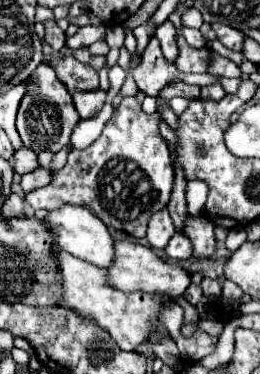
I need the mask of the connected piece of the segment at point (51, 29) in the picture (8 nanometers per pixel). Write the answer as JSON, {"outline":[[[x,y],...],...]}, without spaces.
{"outline":[[[46,22],[44,42],[52,46],[52,50],[62,50],[66,44],[66,34],[56,26],[56,22]]]}

